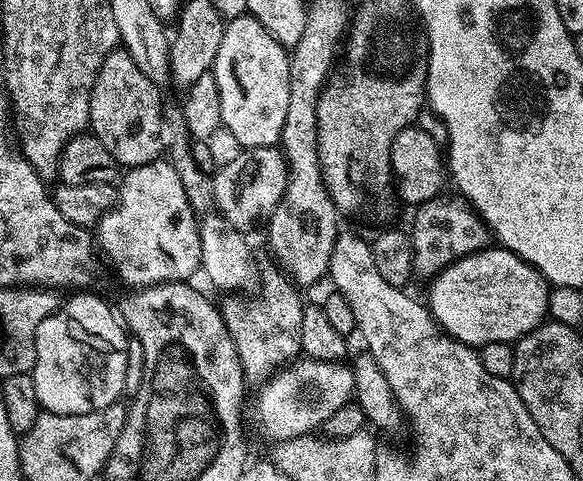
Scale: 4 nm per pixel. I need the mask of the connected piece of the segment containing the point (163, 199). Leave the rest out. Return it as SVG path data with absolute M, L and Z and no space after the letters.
M163 158L131 168L118 187L118 202L105 213L94 228L94 239L101 248L116 255L116 271L128 289L153 287L155 283L183 283L201 270L198 216L192 211L174 165Z

